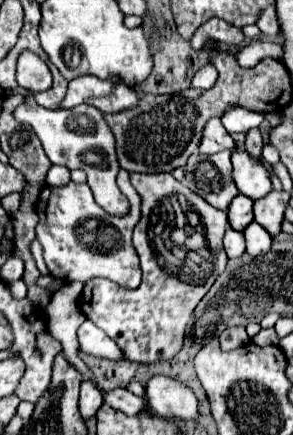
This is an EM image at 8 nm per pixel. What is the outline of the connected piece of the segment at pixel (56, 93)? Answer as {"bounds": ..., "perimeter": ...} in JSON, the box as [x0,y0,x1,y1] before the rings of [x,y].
{"bounds":[34,66,68,110],"perimeter":[[[56,66],[50,68],[50,72],[52,72],[52,76],[54,76],[54,84],[52,84],[52,88],[50,88],[50,90],[44,90],[44,92],[36,92],[34,98],[36,98],[36,102],[38,102],[40,106],[56,110],[56,108],[60,106],[64,94],[66,94],[68,80],[66,80],[58,70],[56,70]]]}

